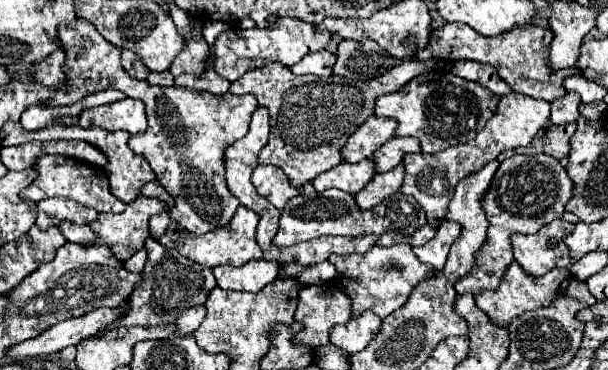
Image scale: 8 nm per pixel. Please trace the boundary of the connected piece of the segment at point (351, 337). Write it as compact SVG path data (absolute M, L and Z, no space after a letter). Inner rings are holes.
M363 312L359 318L351 318L347 324L339 324L331 330L331 344L347 354L361 352L379 332L381 318L375 312Z

